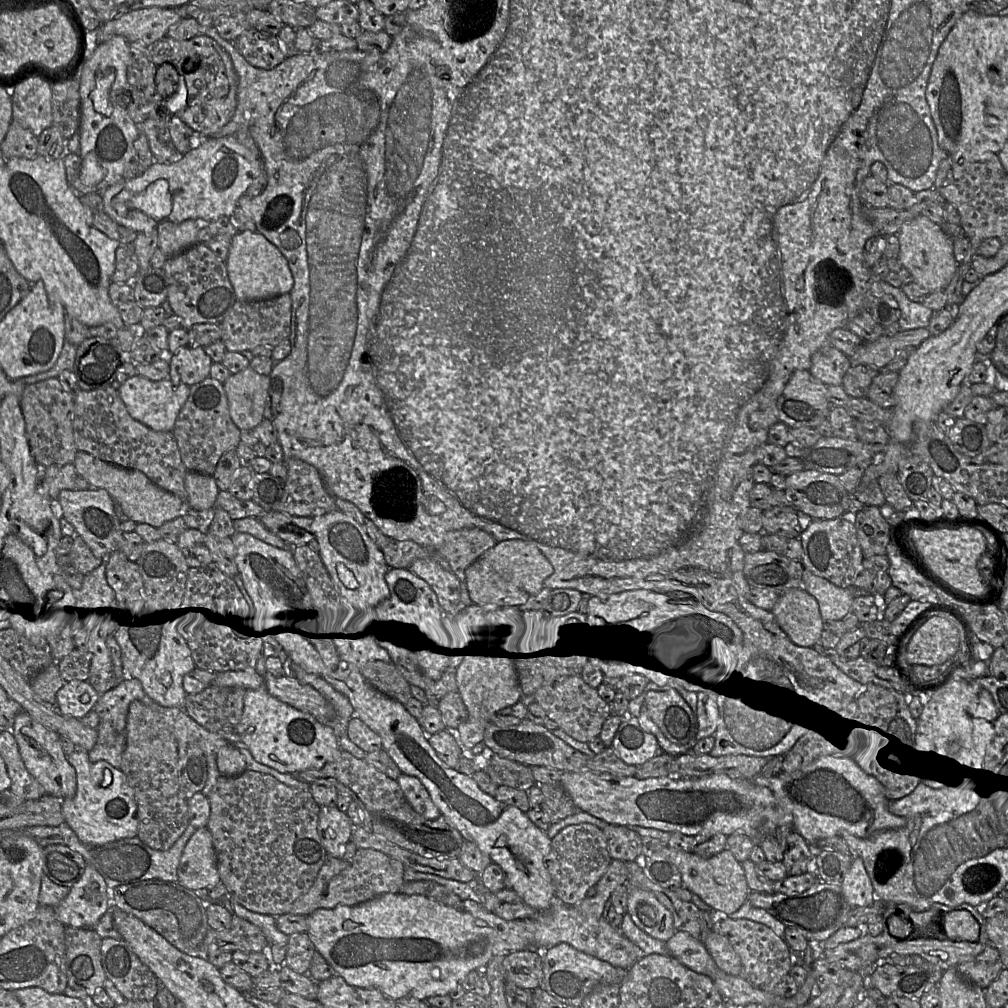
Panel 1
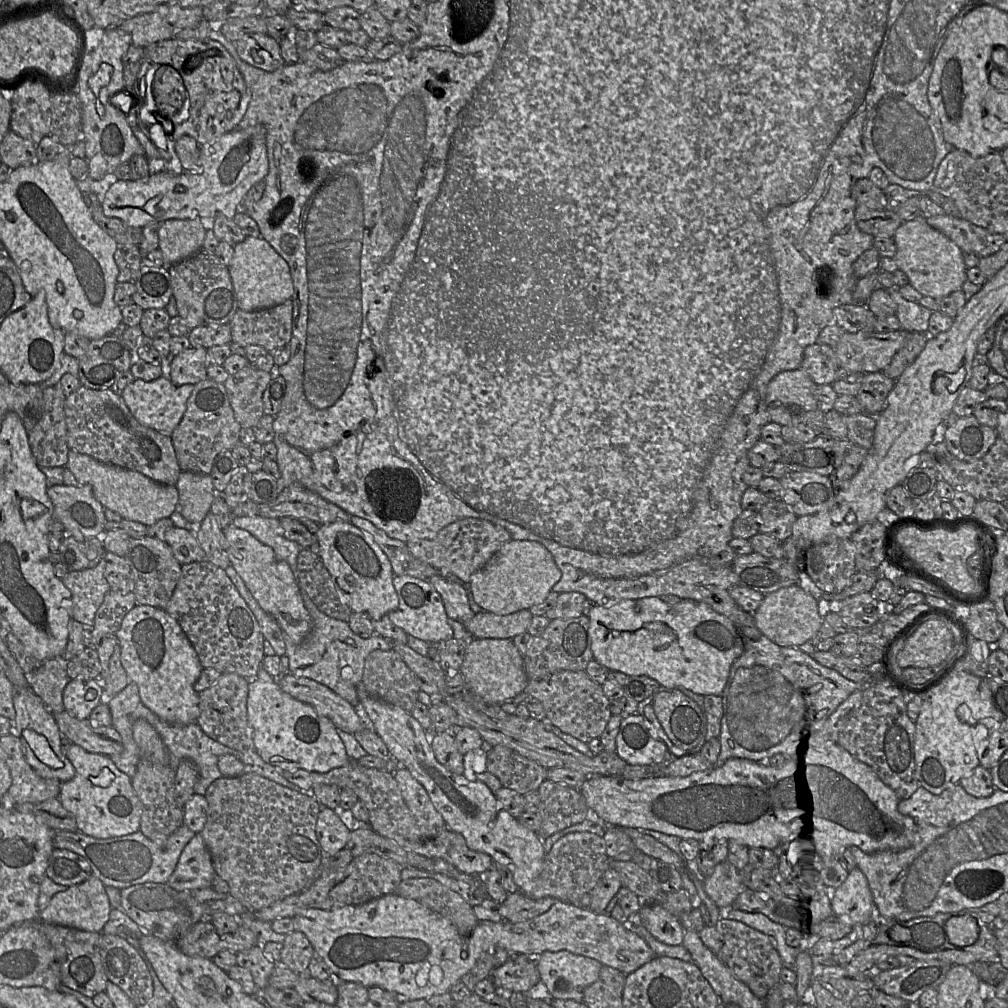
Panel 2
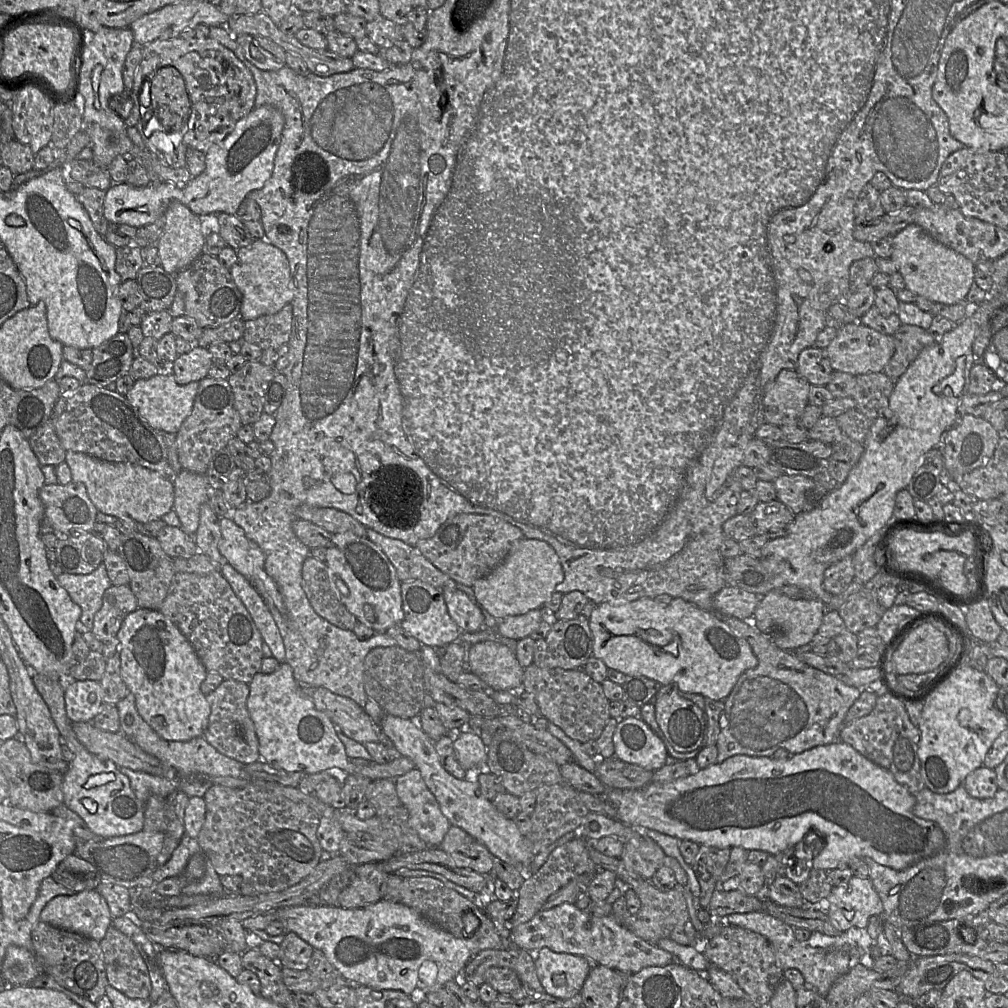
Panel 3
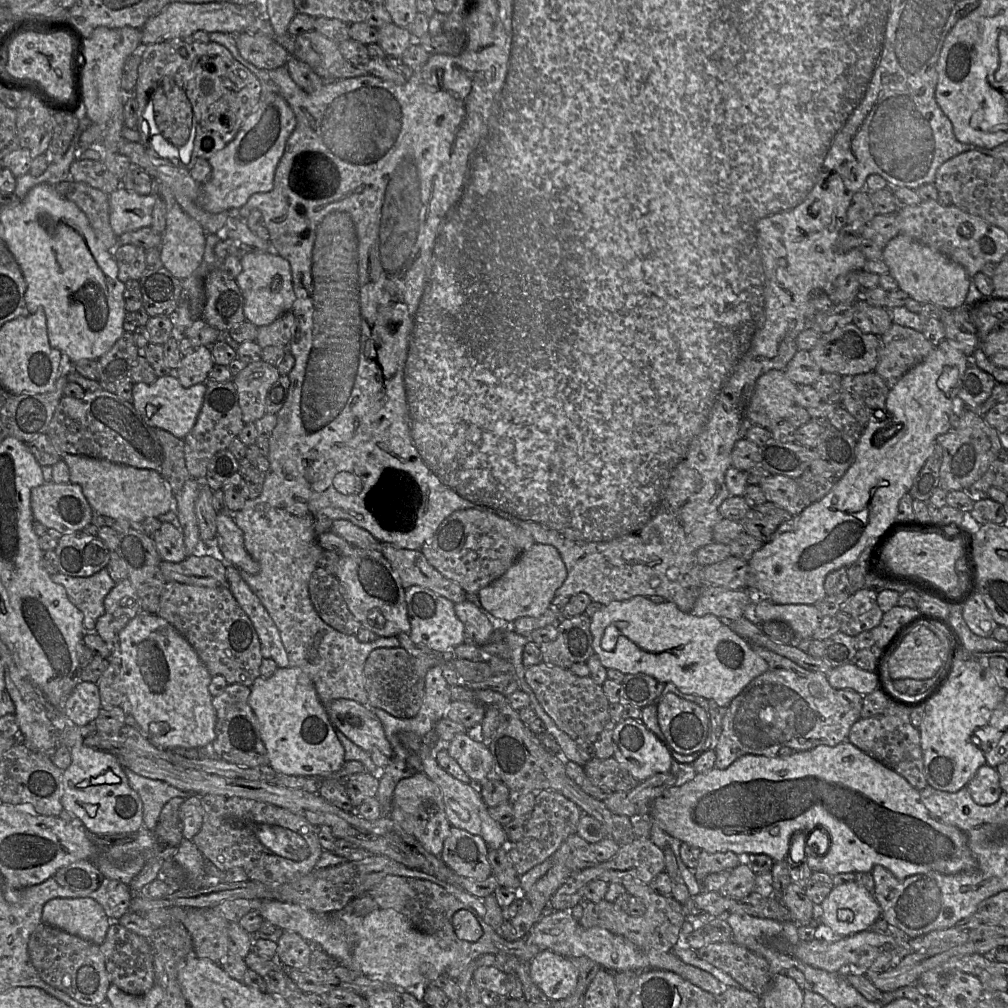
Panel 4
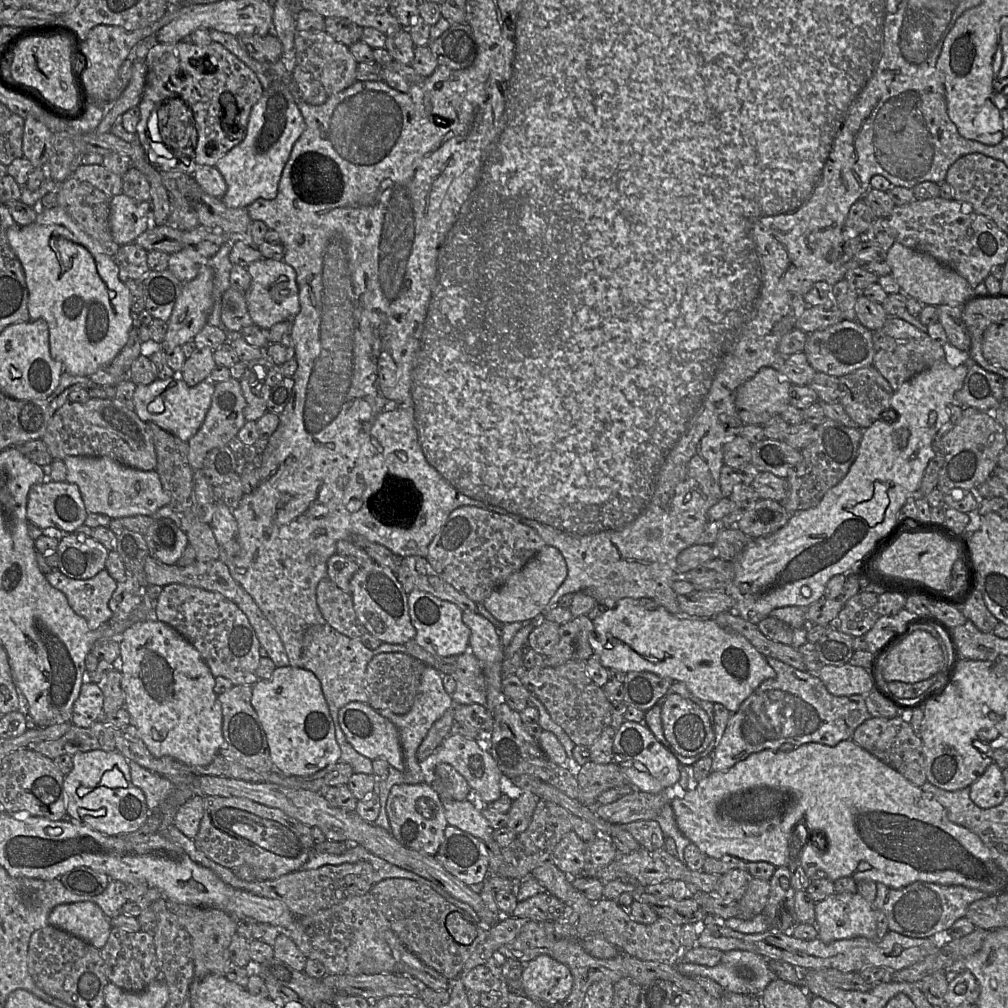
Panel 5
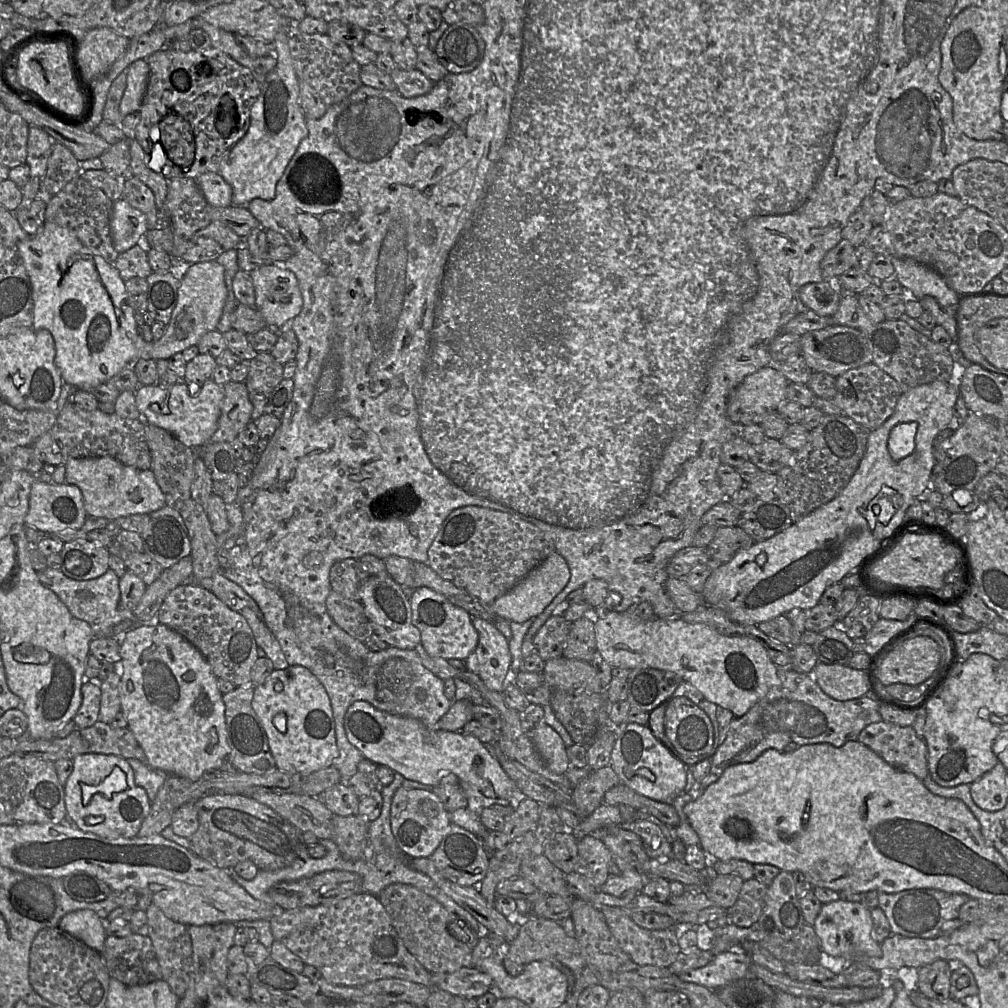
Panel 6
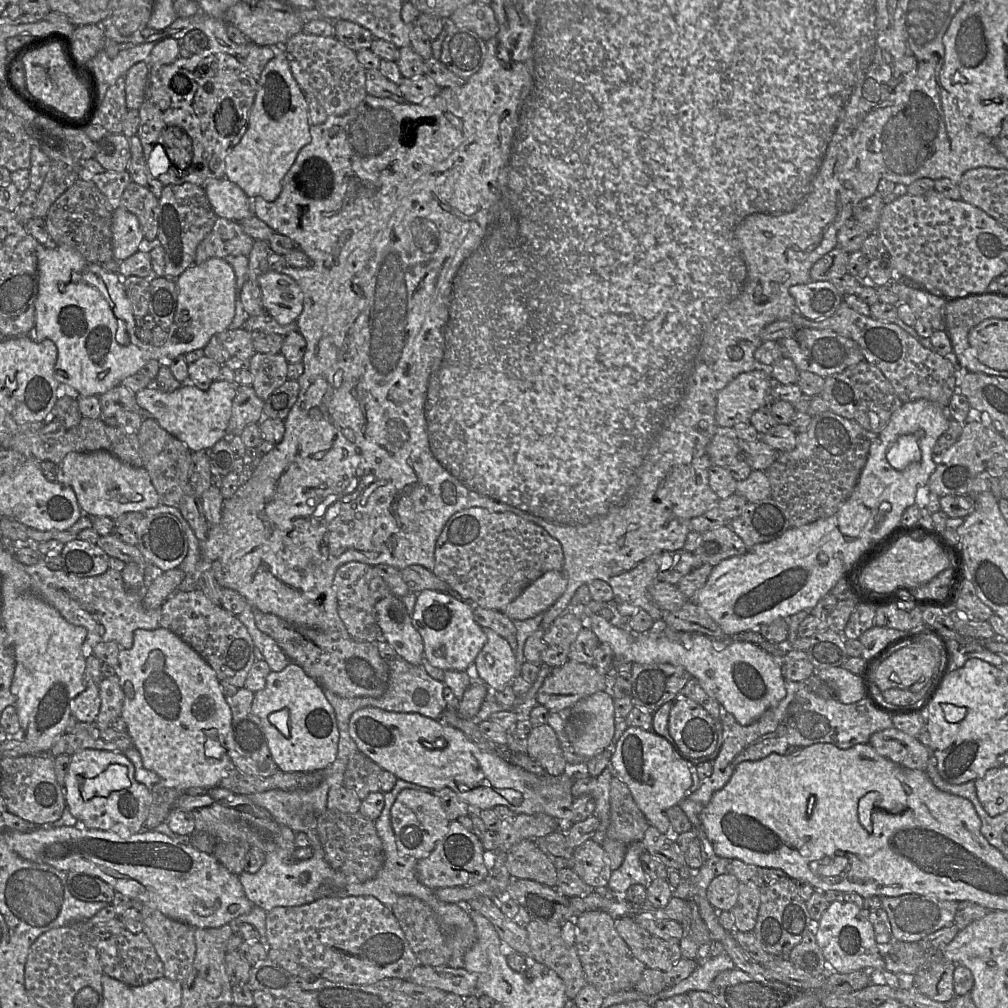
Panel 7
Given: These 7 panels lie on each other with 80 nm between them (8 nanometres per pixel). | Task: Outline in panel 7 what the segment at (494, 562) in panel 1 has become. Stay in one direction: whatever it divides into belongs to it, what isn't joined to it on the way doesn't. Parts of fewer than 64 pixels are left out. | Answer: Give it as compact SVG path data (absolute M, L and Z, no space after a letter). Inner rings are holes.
M548 571L532 582L503 613L511 620L526 620L548 610L563 594L567 577L562 571Z

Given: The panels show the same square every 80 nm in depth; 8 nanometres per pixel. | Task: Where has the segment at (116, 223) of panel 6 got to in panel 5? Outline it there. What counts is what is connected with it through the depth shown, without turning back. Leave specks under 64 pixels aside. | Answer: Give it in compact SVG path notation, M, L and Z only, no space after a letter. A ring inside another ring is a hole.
M124 193L110 198L110 231L121 246L134 243L151 225L151 202L138 202Z

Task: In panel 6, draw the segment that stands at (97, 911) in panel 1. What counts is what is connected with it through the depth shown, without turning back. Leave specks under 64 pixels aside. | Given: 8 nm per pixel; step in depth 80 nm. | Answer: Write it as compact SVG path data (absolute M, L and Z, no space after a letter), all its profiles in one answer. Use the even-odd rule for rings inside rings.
M82 909L64 915L58 927L100 953L107 937L105 924L94 911Z

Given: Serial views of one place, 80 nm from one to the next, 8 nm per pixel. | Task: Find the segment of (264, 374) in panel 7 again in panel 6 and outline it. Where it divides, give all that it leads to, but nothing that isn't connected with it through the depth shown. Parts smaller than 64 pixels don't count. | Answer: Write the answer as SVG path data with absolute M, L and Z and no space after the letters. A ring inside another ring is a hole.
M259 352L249 361L245 384L253 405L252 421L264 414L271 393L283 378L283 365L278 363L270 352Z

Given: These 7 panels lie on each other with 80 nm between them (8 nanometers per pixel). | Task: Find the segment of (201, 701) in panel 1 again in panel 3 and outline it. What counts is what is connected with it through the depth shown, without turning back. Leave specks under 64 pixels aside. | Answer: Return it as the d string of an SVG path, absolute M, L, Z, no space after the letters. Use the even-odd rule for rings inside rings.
M224 679L206 699L210 706L210 715L203 733L218 752L243 764L252 764L260 760L259 742L254 723L247 709L249 684Z

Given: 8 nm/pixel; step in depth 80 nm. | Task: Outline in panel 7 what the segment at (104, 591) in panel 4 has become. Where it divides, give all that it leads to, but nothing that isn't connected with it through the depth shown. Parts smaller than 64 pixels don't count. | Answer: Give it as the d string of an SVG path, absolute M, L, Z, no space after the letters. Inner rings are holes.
M44 557L34 565L24 565L24 571L31 579L33 594L54 607L67 622L86 628L87 654L96 644L107 641L116 642L121 649L130 649L136 629L154 630L160 627L161 609L145 609L142 593L127 590L121 572L109 568L101 575L82 578L63 569L50 570Z

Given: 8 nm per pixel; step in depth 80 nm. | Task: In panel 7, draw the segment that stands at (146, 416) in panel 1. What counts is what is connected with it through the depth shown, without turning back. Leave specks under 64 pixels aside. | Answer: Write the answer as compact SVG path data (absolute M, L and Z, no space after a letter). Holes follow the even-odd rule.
M188 378L181 383L173 392L146 387L136 392L137 403L148 416L181 440L191 452L205 451L226 436L238 385L216 380L207 390L201 390L189 382Z

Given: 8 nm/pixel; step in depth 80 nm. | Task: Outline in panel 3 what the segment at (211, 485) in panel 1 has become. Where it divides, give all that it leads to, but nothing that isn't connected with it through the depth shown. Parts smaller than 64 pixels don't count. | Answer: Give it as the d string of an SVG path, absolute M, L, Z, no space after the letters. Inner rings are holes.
M181 470L173 480L174 504L185 533L194 537L200 520L200 506L209 501L211 486L204 474Z

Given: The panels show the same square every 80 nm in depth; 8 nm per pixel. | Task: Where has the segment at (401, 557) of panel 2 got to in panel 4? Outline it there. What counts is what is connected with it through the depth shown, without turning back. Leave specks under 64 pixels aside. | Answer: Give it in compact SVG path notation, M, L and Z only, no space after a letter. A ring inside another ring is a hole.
M381 543L381 553L399 575L404 589L418 585L434 591L453 603L467 600L467 592L437 571L420 550L408 550L390 543Z

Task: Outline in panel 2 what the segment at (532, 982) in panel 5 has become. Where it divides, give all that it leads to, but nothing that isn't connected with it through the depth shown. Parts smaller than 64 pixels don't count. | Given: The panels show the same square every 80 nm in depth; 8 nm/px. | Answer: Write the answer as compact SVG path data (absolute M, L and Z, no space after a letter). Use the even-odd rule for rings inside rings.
M567 950L546 951L536 957L541 990L550 999L583 1001L585 988L594 983L603 965Z

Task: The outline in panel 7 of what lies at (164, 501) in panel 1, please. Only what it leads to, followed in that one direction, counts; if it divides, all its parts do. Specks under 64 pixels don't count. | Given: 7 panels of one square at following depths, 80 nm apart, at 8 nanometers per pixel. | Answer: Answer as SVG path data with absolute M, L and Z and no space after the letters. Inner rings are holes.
M105 450L94 452L71 452L63 459L64 482L71 486L77 496L83 514L90 517L116 517L127 512L145 512L160 505L160 499L152 484L148 471L144 467L133 467Z

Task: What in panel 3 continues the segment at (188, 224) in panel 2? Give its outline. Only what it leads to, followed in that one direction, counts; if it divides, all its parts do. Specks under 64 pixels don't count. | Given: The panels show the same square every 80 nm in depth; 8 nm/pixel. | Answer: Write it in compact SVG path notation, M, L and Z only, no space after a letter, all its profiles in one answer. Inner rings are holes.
M172 201L165 213L165 225L156 243L163 269L177 275L205 250L205 221L179 201Z

